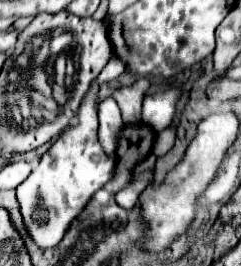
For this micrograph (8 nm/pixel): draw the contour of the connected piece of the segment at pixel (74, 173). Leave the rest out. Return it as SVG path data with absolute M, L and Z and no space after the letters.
M93 83L69 131L61 133L53 147L41 157L33 173L17 187L19 209L33 209L33 215L25 219L25 227L39 249L51 249L59 245L69 223L81 215L93 193L105 187L107 181L113 177L115 161L105 155L103 147L97 141L95 93L97 85Z

